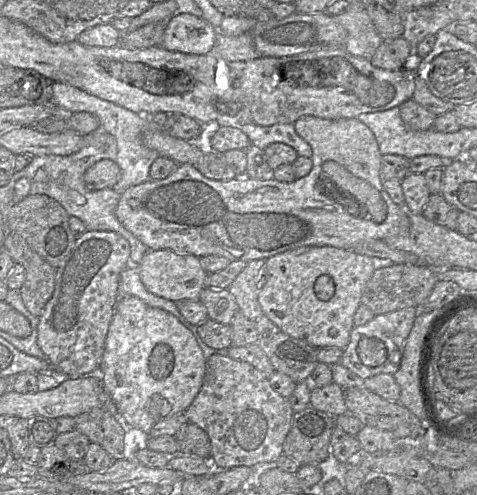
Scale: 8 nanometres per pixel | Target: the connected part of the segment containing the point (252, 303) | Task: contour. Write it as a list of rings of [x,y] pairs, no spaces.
[[[263,259],[247,262],[228,288],[238,311],[253,322],[264,315],[258,302],[258,293],[265,282],[264,263]]]

